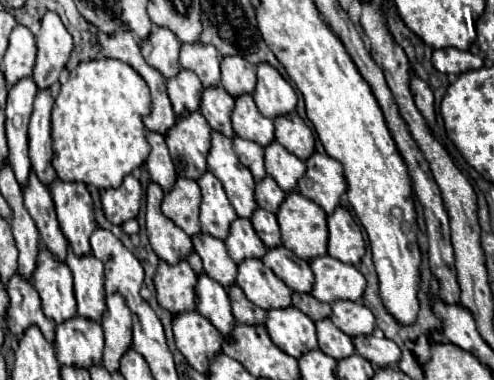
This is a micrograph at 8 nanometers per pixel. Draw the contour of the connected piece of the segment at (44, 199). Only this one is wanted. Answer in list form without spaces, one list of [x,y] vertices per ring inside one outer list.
[[[35,171],[29,173],[27,185],[23,187],[23,197],[25,197],[25,207],[29,215],[33,217],[43,245],[59,259],[63,261],[67,255],[67,239],[63,237],[63,231],[59,229],[59,221],[55,217],[55,203],[51,199],[49,187],[35,177]]]

